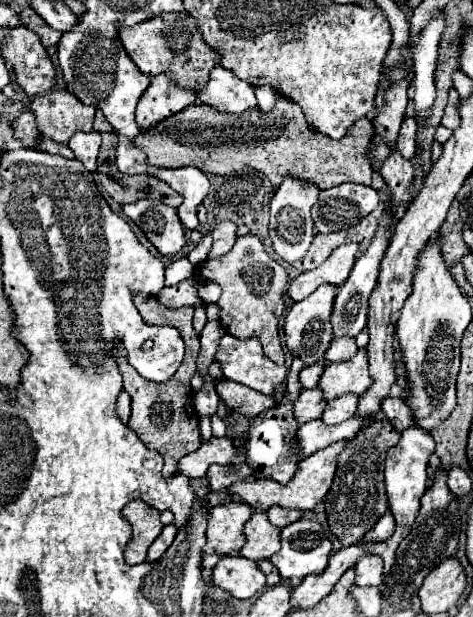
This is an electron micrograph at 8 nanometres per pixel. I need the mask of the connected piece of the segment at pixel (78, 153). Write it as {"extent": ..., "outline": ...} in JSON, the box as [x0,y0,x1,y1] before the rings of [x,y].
{"extent":[69,132,101,172],"outline":[[[75,132],[75,136],[69,140],[69,148],[73,150],[75,158],[83,162],[89,172],[95,172],[97,169],[99,146],[101,146],[99,132]]]}

